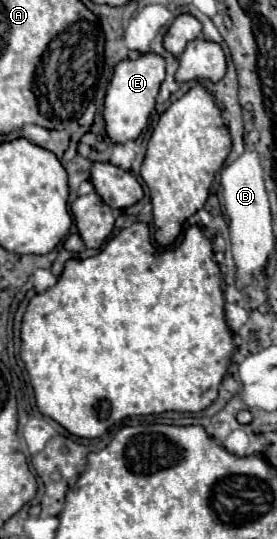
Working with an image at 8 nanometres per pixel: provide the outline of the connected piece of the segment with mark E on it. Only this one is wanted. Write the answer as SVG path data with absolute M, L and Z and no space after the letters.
M144 53L136 59L124 59L116 65L104 101L106 133L112 141L124 143L128 139L136 139L142 133L142 129L148 125L148 117L154 109L160 83L164 81L164 67L166 61L156 53Z

